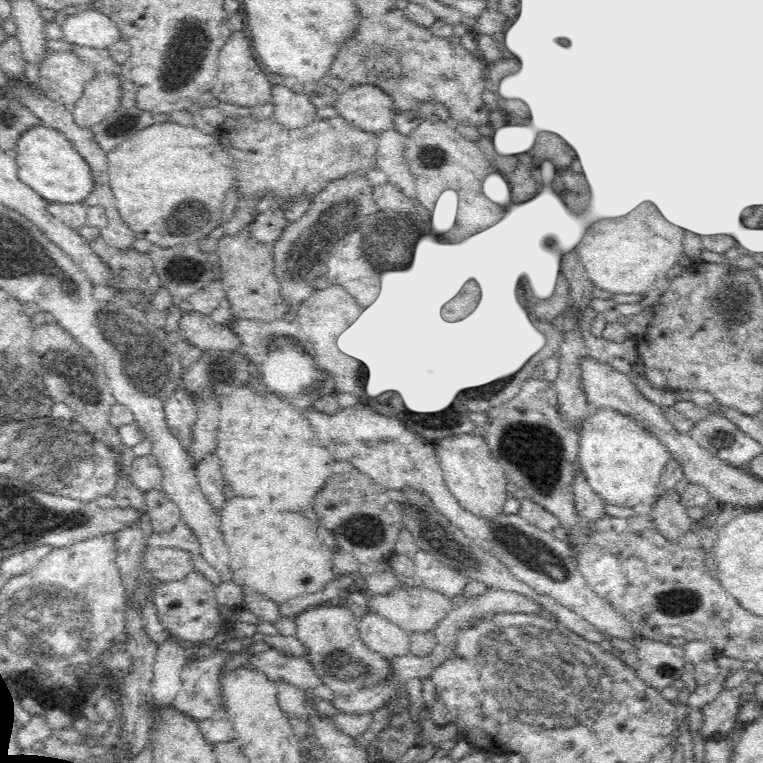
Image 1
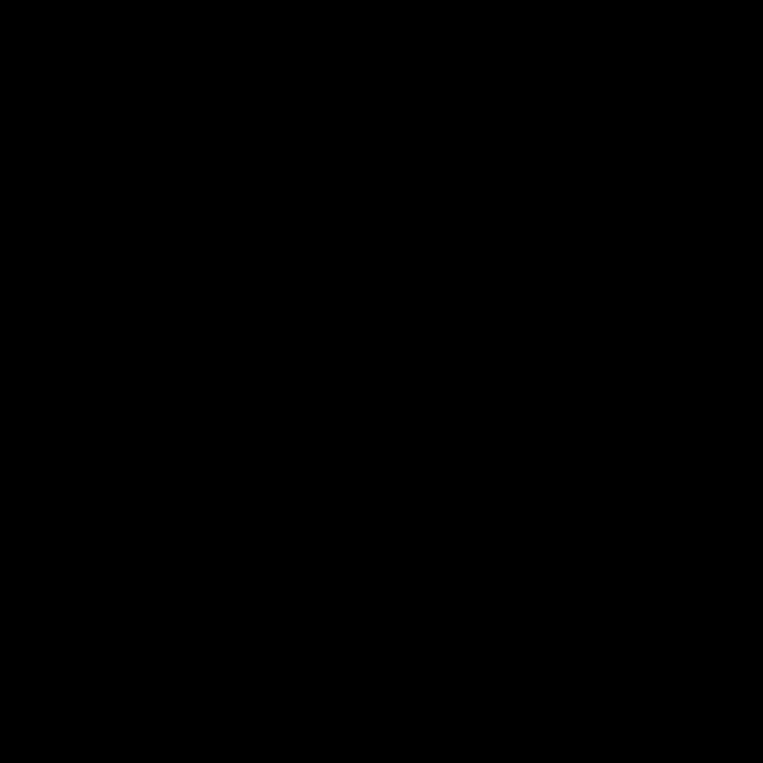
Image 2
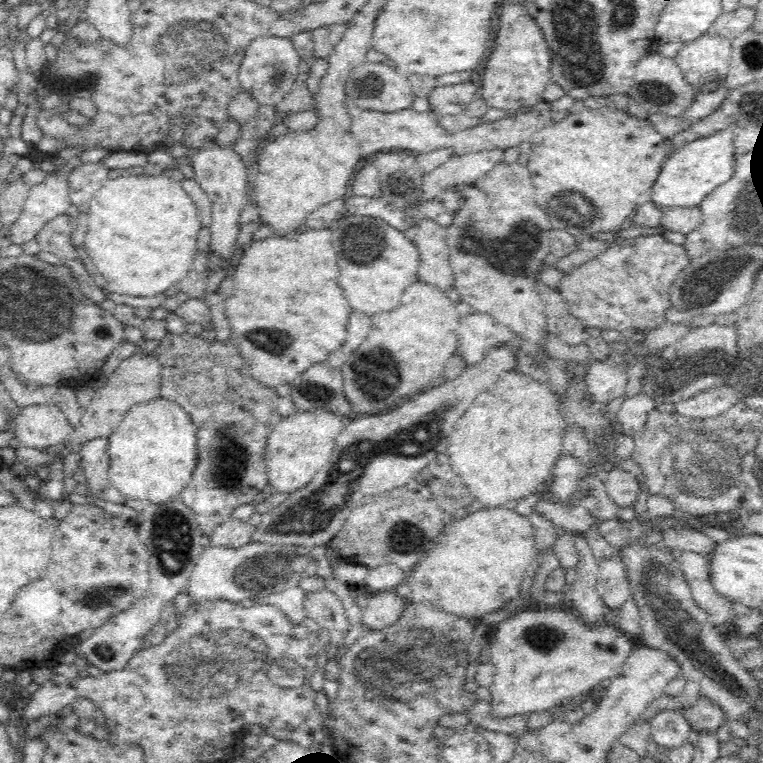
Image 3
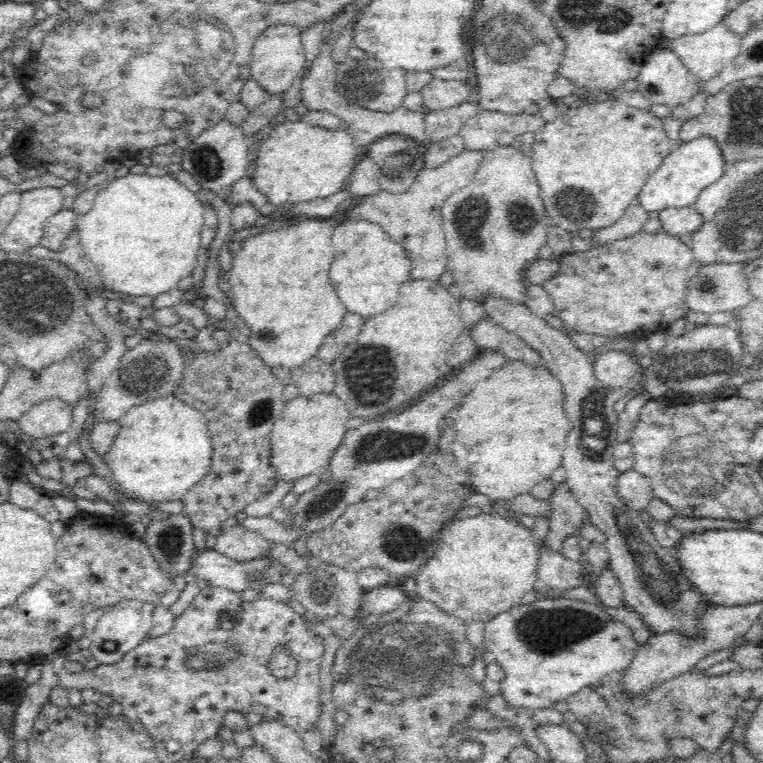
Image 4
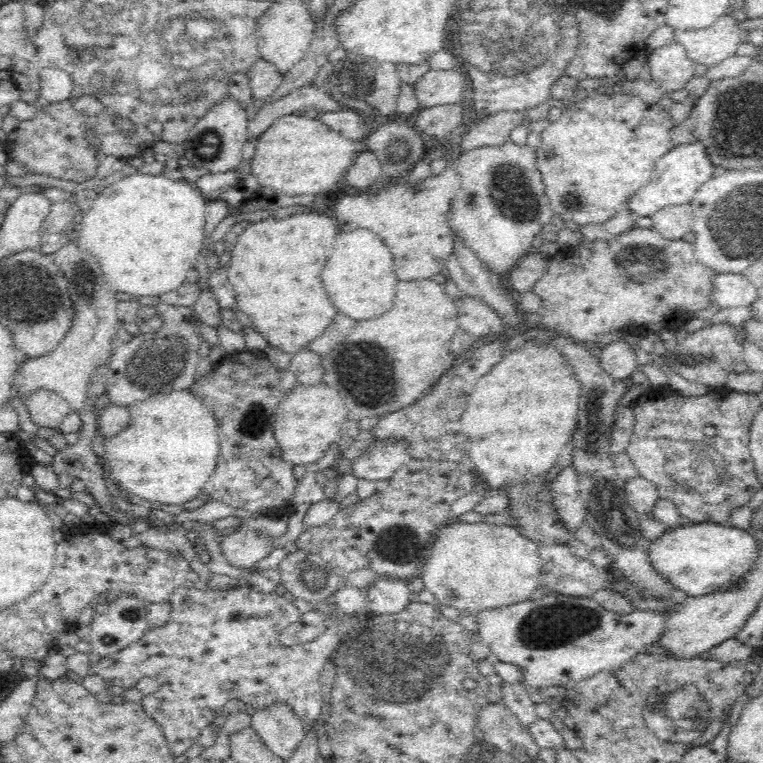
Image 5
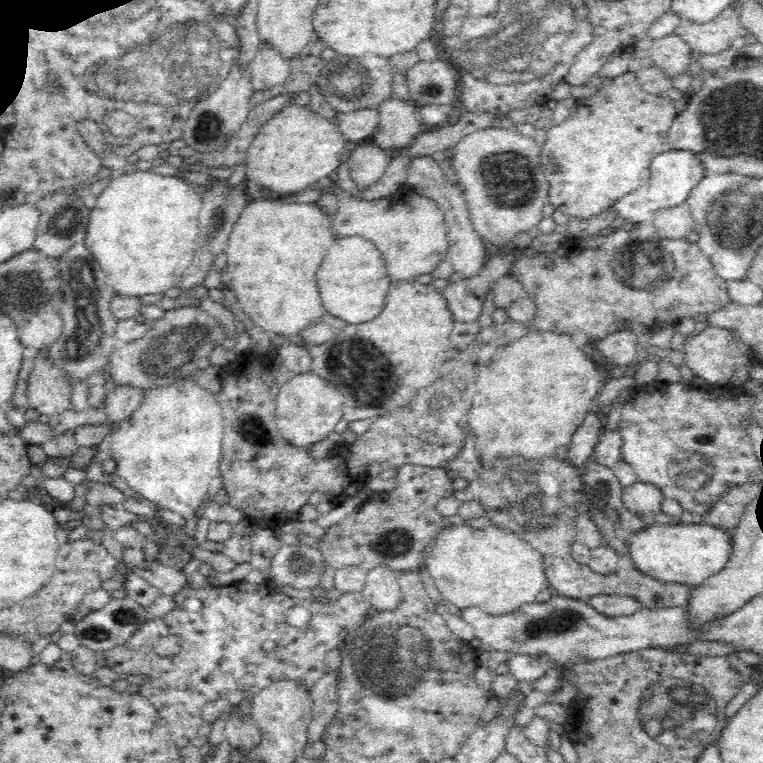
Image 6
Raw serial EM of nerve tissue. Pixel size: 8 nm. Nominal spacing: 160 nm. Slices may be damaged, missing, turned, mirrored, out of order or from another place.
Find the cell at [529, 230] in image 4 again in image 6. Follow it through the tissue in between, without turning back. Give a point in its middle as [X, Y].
[505, 188]

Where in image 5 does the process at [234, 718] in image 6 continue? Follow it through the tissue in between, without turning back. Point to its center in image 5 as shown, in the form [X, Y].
[250, 752]

